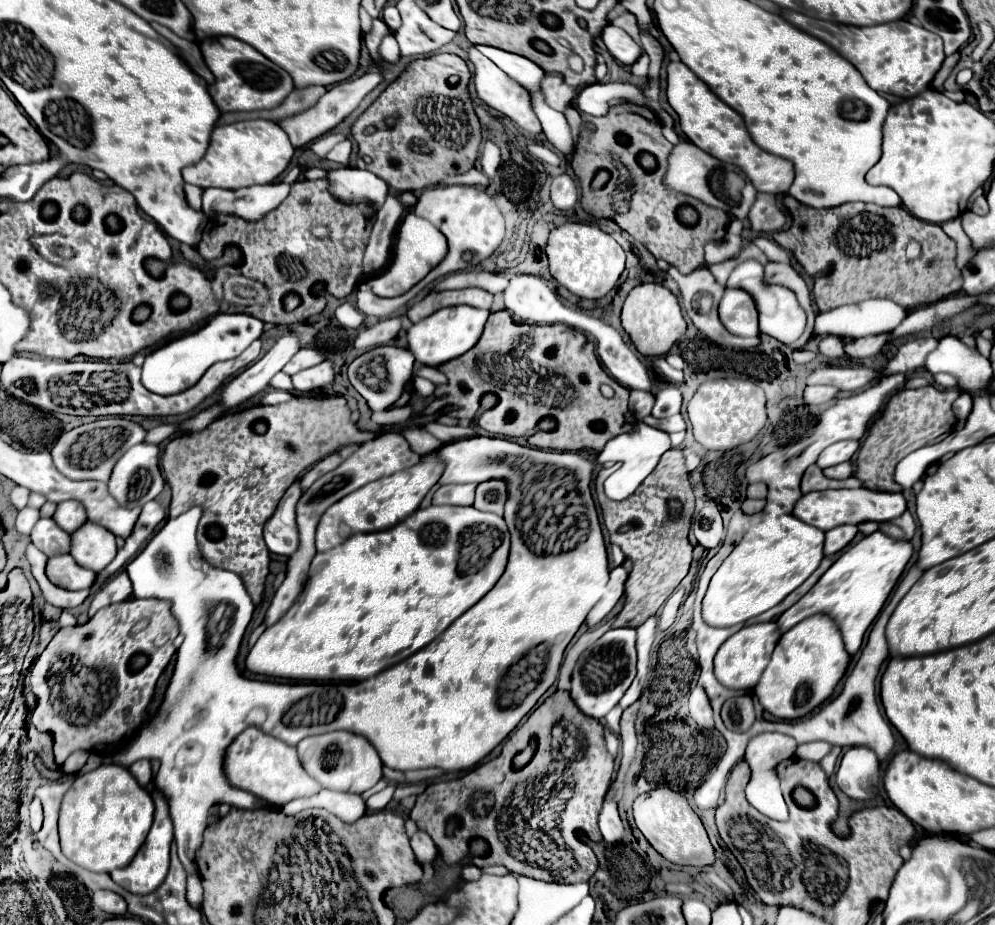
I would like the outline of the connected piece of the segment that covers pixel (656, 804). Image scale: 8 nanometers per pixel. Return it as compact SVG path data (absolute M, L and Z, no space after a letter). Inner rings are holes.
M655 788L647 794L641 794L633 804L633 818L647 842L665 860L679 866L707 866L715 862L715 850L709 842L709 836L683 794L671 788Z

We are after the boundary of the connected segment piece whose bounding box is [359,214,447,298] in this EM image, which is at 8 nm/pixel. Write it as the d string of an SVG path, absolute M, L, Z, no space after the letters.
M407 214L401 220L399 232L397 232L397 244L395 244L395 258L393 264L389 264L381 274L373 274L359 284L359 290L373 292L375 296L393 298L401 296L407 290L411 290L417 282L421 282L441 260L447 256L447 240L445 236L425 218L419 218L417 214Z

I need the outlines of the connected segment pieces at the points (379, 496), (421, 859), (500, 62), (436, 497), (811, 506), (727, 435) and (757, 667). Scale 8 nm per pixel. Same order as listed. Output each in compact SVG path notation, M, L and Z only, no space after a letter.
M431 452L431 454L425 454L421 462L411 466L409 470L401 470L389 478L379 478L347 494L345 498L329 506L327 512L321 516L319 526L317 526L317 538L315 538L317 552L327 552L339 546L341 542L345 542L353 534L379 532L379 530L387 530L399 524L401 520L405 520L411 512L419 508L429 488L439 480L441 472L443 472L443 464L439 464L439 458L435 456L435 452Z
M417 830L415 836L411 838L411 848L415 852L415 858L417 862L423 866L423 864L433 864L435 858L437 858L437 846L433 844L433 840L429 838L427 832L421 832Z
M477 46L477 50L489 60L493 60L505 74L509 74L515 82L519 82L529 92L533 90L533 86L539 86L545 76L545 72L539 66L535 66L531 60L521 58L517 54L509 54L497 48L489 48L489 46Z
M447 484L439 486L433 494L433 504L453 504L453 506L473 506L477 484Z
M855 488L855 490L823 490L823 492L809 492L805 496L799 498L799 502L795 504L793 514L827 532L835 526L841 524L861 524L861 522L887 522L893 520L897 516L901 516L905 512L905 498L901 496L901 492L879 492L879 490L869 490L869 488Z
M719 378L707 380L699 386L687 406L689 420L693 424L695 440L707 450L733 450L753 440L767 422L765 392L753 380L747 378Z
M761 622L761 624L751 624L735 632L731 638L723 642L715 656L715 676L717 680L733 690L751 690L759 682L763 670L769 664L771 652L779 640L781 632L775 622Z

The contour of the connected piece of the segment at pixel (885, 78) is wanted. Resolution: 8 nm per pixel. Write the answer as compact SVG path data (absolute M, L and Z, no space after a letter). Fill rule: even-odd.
M789 10L783 12L783 18L793 26L801 28L803 32L823 40L837 52L841 52L841 56L847 58L863 74L865 82L873 90L895 94L901 98L913 98L923 90L927 90L945 58L943 40L937 34L927 32L925 28L915 26L907 20L859 28L859 26L847 26L847 24L811 18Z

